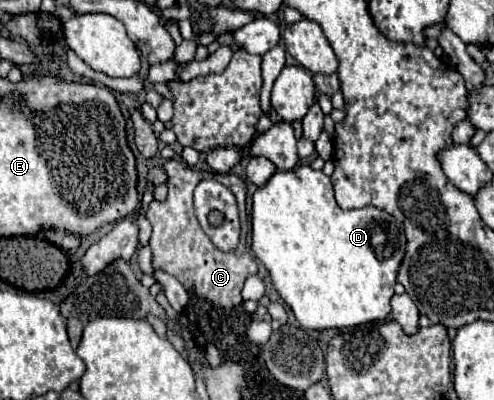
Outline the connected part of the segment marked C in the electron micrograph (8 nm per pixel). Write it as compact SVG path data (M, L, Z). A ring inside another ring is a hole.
M169 159L163 165L163 171L167 173L169 193L167 193L165 201L151 201L151 205L145 213L153 225L153 235L149 239L149 247L153 251L153 267L177 277L179 283L187 291L195 291L199 297L211 301L215 307L233 309L233 307L241 305L243 303L241 287L249 275L257 273L257 263L251 257L251 253L247 251L247 243L245 243L245 235L249 232L250 225L248 215L245 214L247 187L245 187L243 179L235 173L215 173L215 171L207 171L207 169L203 169L203 171L191 169L183 161L177 161L177 159ZM201 179L215 179L215 181L227 185L233 191L233 195L237 197L243 229L241 229L241 241L235 251L219 251L217 247L213 247L213 243L205 235L201 235L201 227L193 213L193 189L197 187L197 183Z

